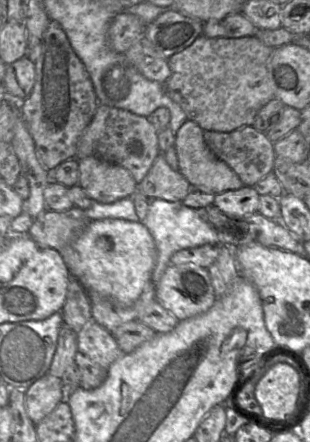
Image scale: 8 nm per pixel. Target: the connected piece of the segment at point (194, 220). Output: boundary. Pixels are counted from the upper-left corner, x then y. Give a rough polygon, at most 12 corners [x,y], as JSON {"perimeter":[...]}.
{"perimeter":[[150,200],[155,289],[175,252],[220,244],[198,210]]}

